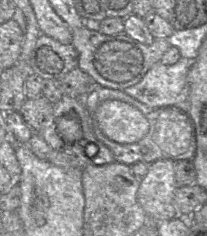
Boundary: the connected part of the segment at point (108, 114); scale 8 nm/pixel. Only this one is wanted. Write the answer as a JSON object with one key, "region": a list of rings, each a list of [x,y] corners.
{"region":[[[119,100],[100,103],[94,111],[94,121],[108,139],[119,144],[137,143],[150,129],[150,122],[141,111]]]}

